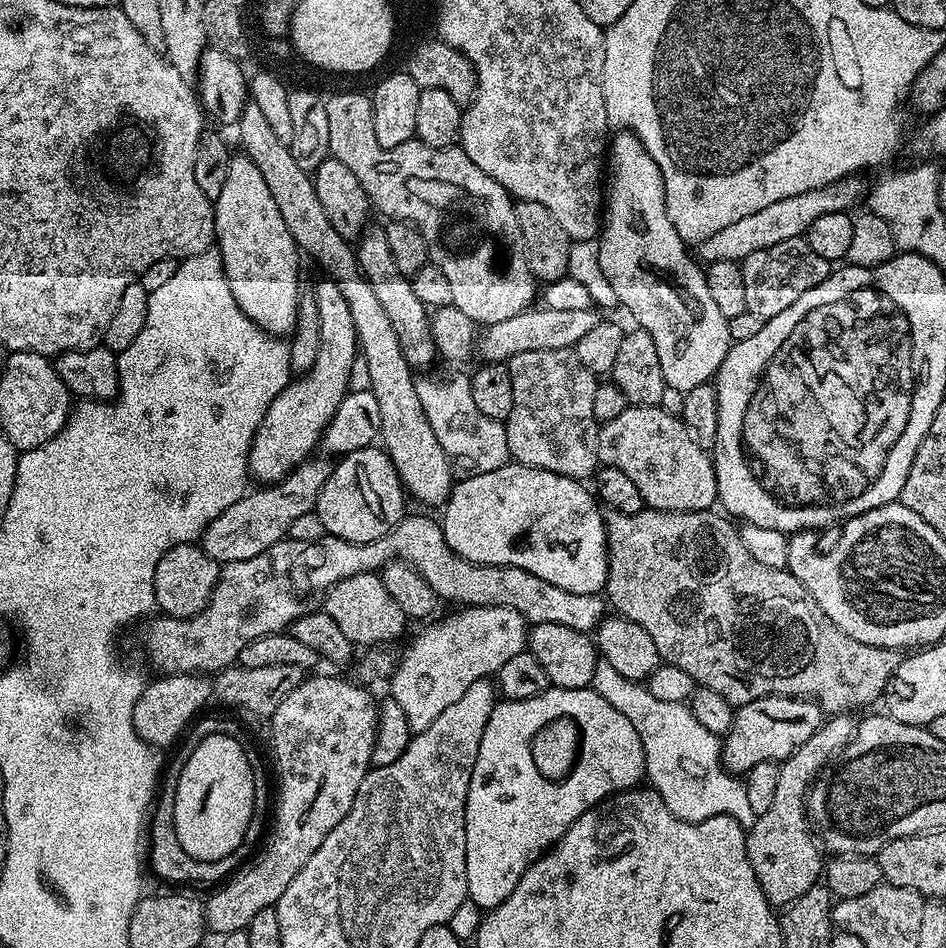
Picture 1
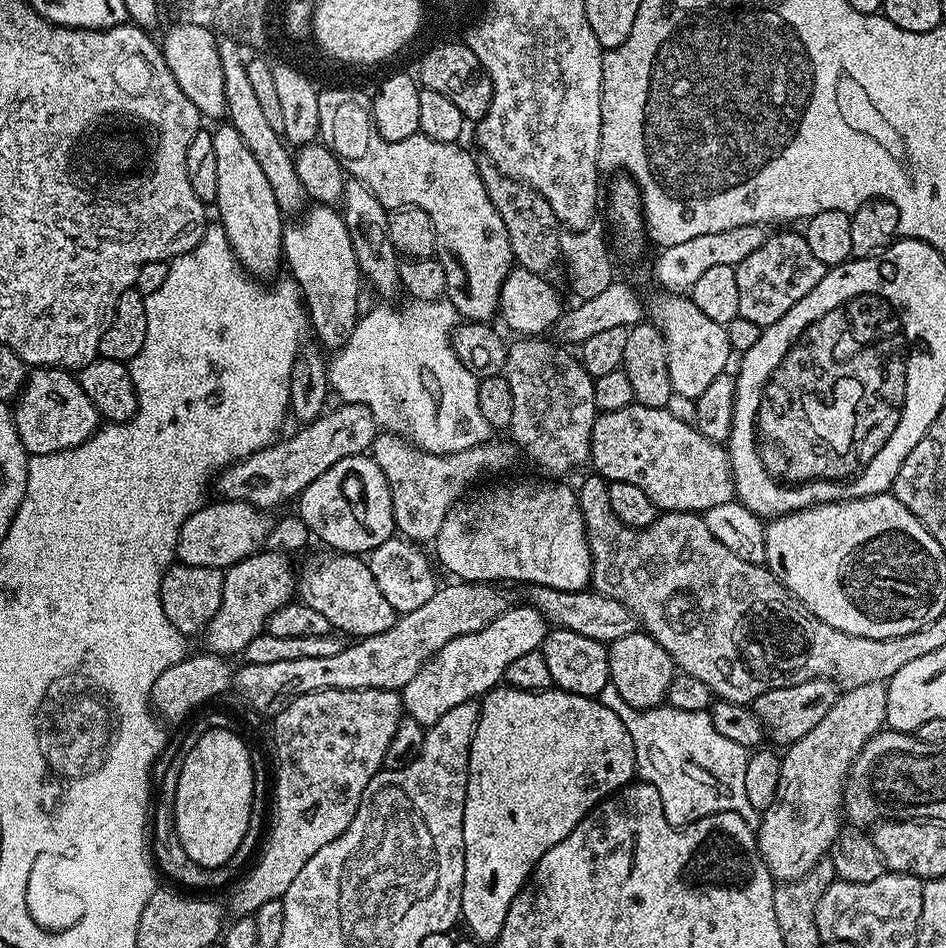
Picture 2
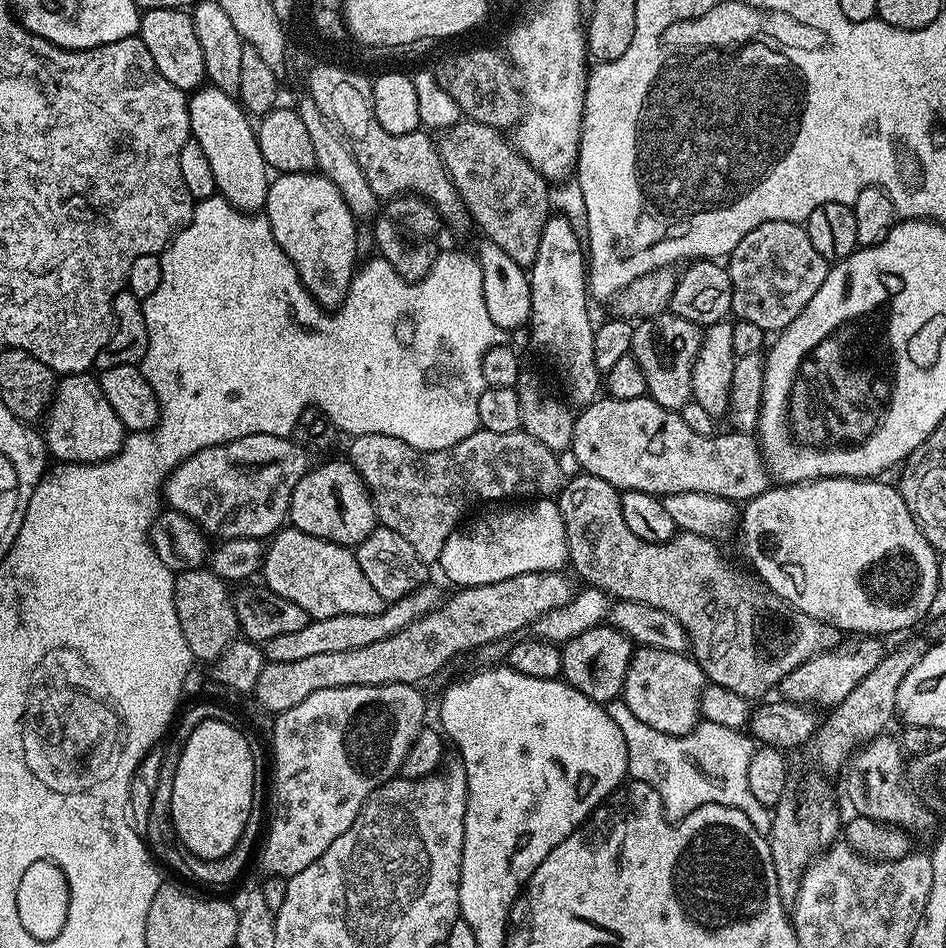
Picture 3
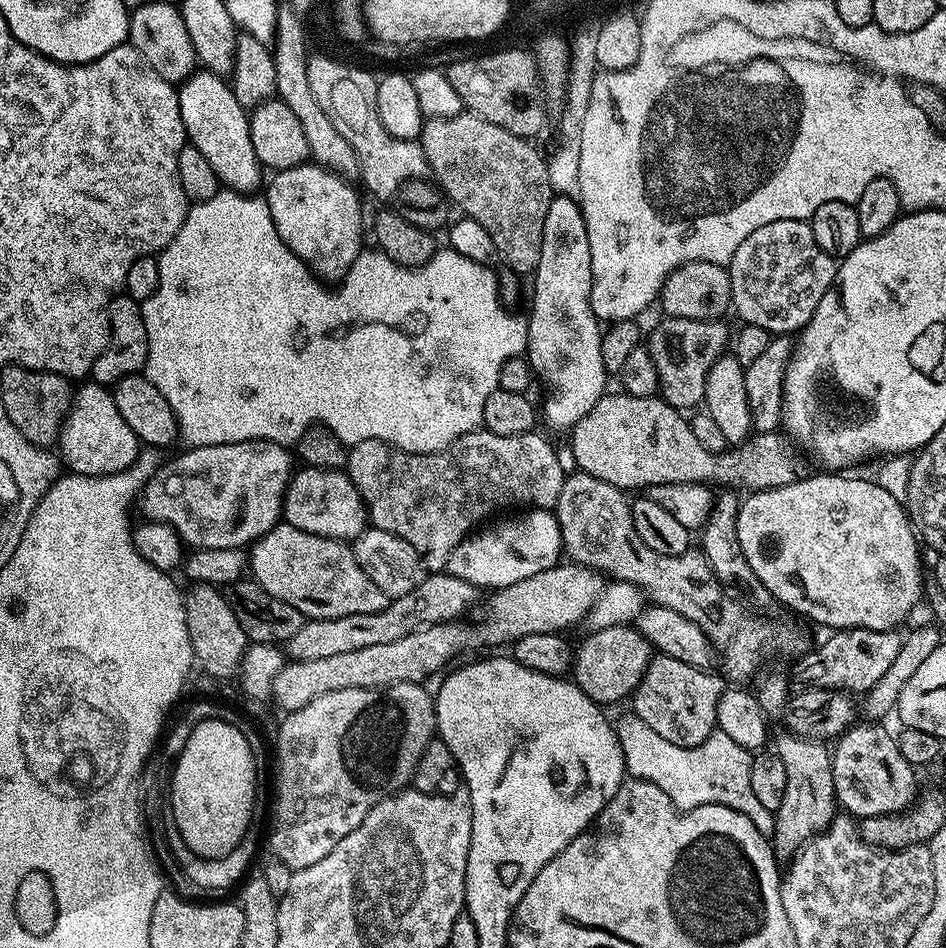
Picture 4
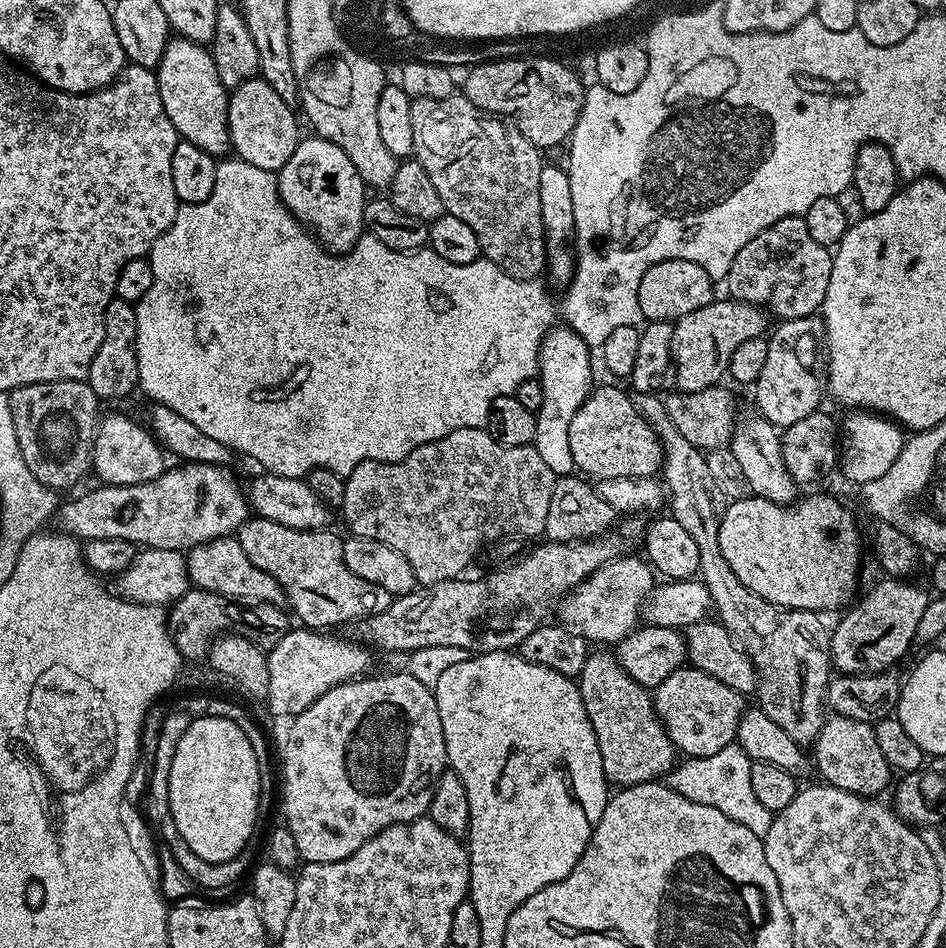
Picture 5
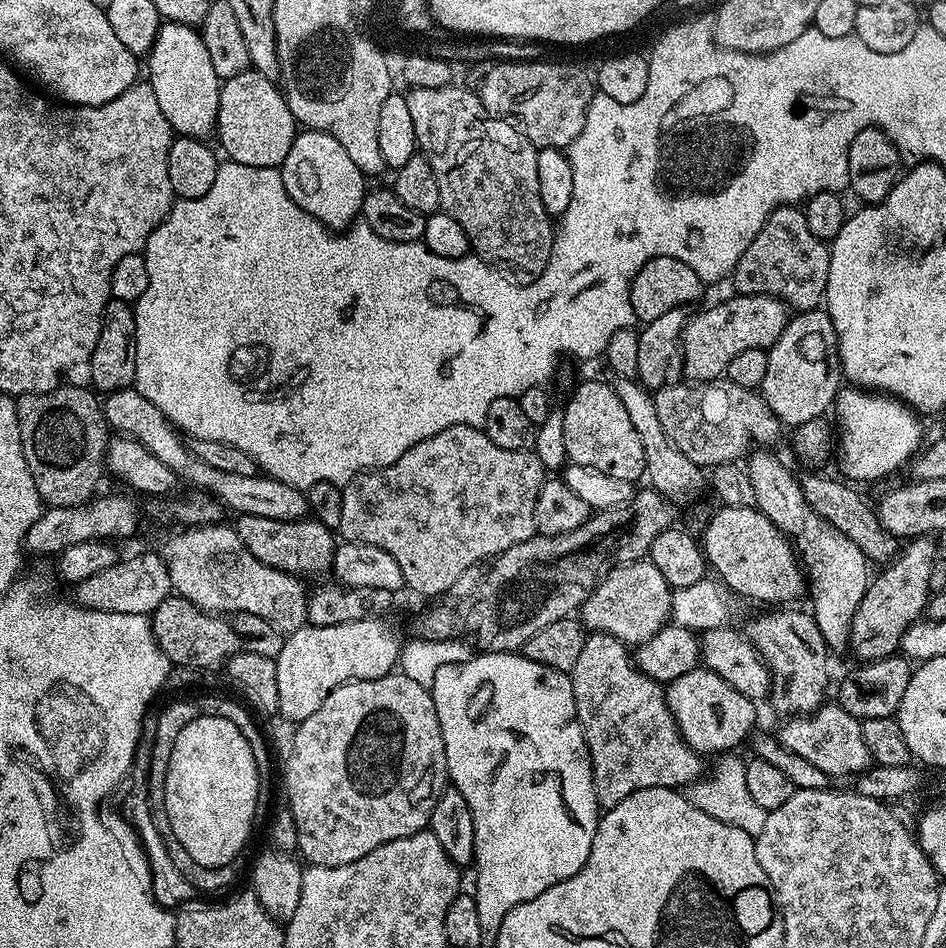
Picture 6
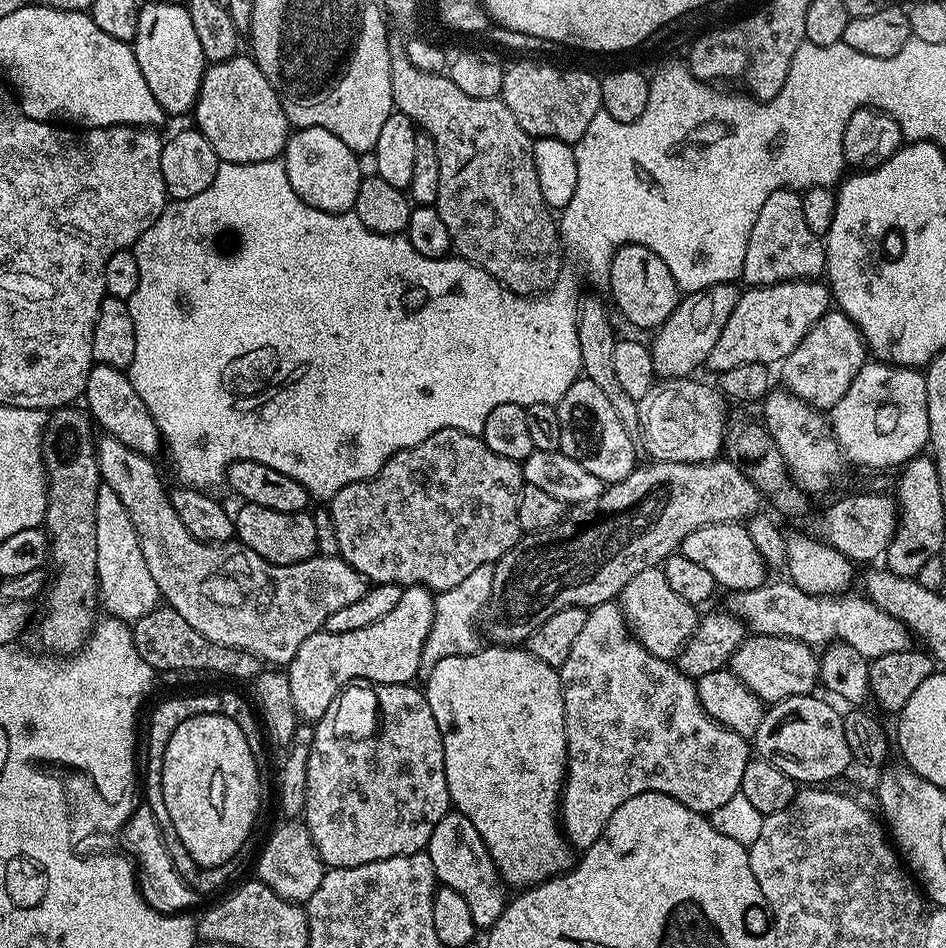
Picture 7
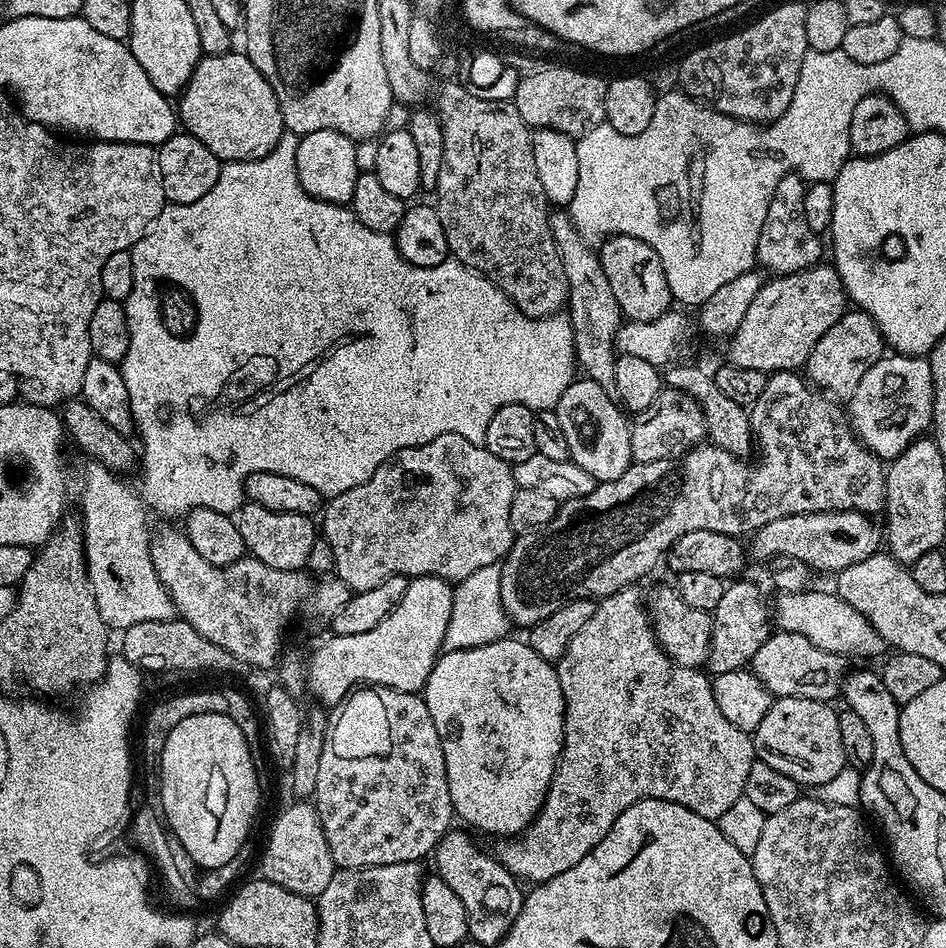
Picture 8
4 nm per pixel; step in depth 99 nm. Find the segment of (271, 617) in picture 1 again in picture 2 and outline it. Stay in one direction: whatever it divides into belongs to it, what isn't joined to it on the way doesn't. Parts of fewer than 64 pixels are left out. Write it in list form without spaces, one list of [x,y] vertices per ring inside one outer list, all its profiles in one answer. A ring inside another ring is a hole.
[[[259,550],[224,572],[222,602],[218,606],[218,614],[214,614],[214,618],[204,627],[202,633],[203,647],[207,651],[214,652],[217,656],[232,658],[235,652],[236,655],[243,653],[244,648],[250,646],[250,641],[259,632],[265,631],[270,614],[274,614],[274,610],[278,610],[283,604],[293,599],[294,589],[298,584],[298,580],[292,577],[292,564],[288,560],[291,559],[285,553]],[[545,584],[527,585],[526,592],[528,592],[527,603],[535,607],[549,625],[574,630],[585,638],[594,638],[606,646],[613,644],[618,638],[624,638],[626,634],[634,634],[638,630],[638,621],[634,613],[626,606],[622,606],[622,602],[601,592],[554,590]]]

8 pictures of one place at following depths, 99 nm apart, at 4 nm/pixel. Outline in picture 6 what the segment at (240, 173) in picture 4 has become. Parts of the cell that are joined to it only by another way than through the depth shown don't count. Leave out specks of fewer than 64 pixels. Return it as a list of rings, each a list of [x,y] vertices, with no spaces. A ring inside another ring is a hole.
[[[161,23],[146,63],[154,98],[158,98],[158,106],[162,106],[162,114],[166,114],[166,122],[170,122],[173,133],[207,137],[207,132],[211,133],[216,126],[222,81],[218,74],[214,74],[214,65],[210,63],[210,54],[199,31],[191,24]]]

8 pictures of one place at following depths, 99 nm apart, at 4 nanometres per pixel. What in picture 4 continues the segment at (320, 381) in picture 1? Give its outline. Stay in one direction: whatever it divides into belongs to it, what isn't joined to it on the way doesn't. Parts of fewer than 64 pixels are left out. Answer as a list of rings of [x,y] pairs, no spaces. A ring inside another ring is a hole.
[[[305,162],[292,169],[282,168],[273,176],[276,177],[268,184],[266,199],[282,240],[290,244],[318,276],[343,278],[348,273],[349,266],[360,256],[364,228],[366,232],[366,220],[364,224],[364,212],[360,209],[359,194],[347,184],[348,180],[340,172],[326,170],[324,165],[317,162]]]

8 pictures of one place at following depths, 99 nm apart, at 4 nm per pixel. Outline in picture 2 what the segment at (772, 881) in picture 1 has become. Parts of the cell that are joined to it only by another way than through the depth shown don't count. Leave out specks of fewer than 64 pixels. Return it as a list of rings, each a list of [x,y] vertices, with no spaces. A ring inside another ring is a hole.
[[[883,683],[854,686],[837,695],[834,706],[830,706],[826,718],[810,730],[810,734],[798,738],[798,742],[787,745],[782,756],[782,778],[778,778],[778,794],[771,806],[765,810],[755,829],[756,845],[770,870],[773,881],[797,880],[814,866],[814,862],[825,859],[831,853],[832,843],[842,827],[842,801],[844,782],[852,763],[858,758],[862,746],[882,731],[886,724],[887,687]]]

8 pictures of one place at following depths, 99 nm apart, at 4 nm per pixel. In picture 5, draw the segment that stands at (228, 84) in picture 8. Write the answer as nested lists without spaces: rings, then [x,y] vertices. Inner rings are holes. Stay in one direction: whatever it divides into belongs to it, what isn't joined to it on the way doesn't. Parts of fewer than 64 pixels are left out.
[[[257,78],[240,84],[228,101],[228,132],[234,152],[250,166],[258,166],[273,174],[279,173],[290,162],[290,154],[300,145],[302,133],[296,121],[293,105],[286,103],[267,79]]]

